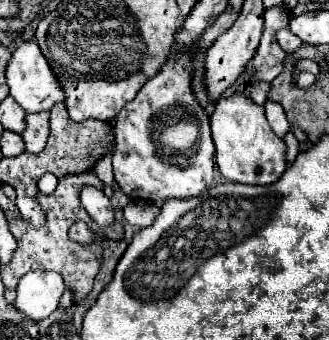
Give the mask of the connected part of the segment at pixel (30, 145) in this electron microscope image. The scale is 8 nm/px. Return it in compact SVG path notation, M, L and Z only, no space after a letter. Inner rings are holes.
M38 112L38 114L26 114L26 130L22 132L26 142L26 152L40 154L44 150L48 134L50 134L50 112Z

